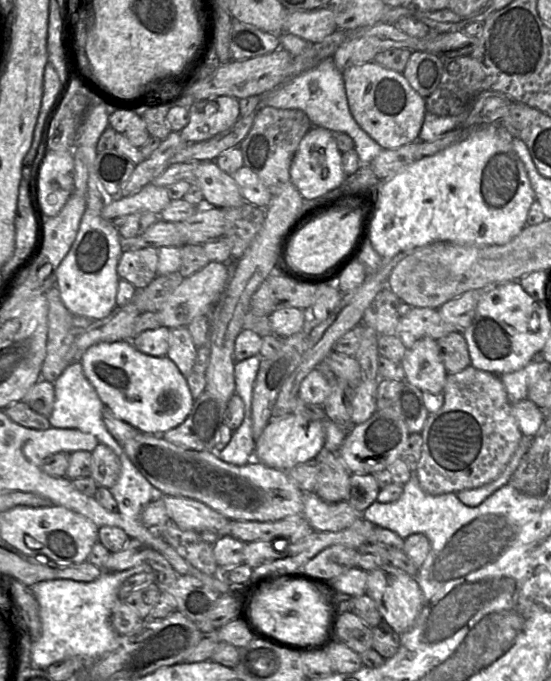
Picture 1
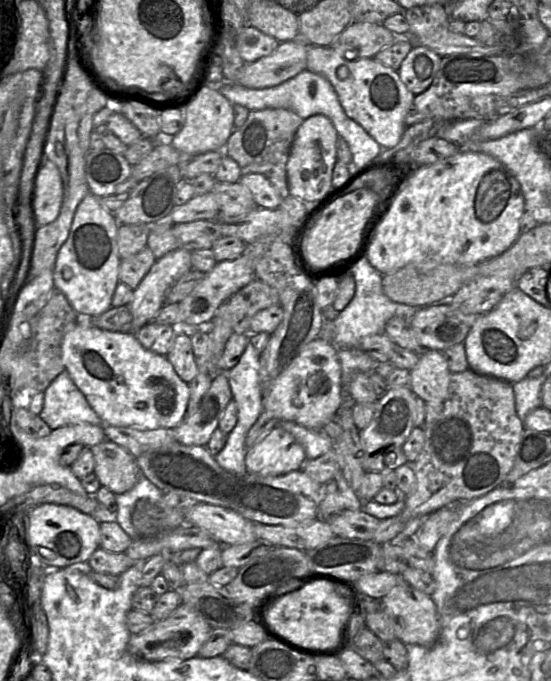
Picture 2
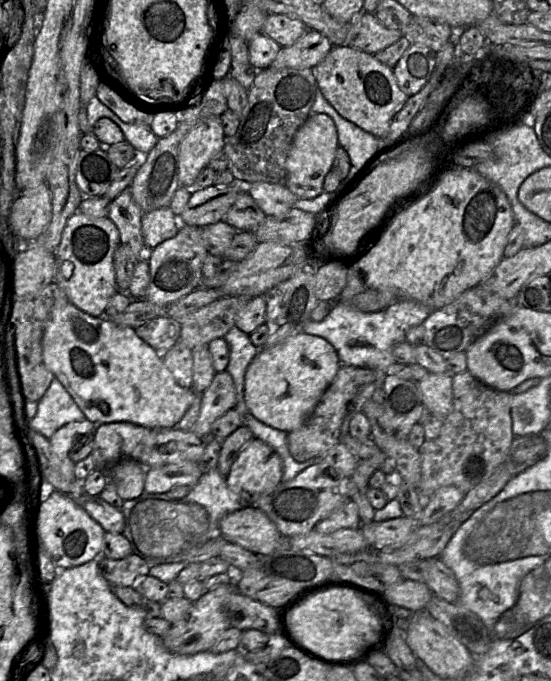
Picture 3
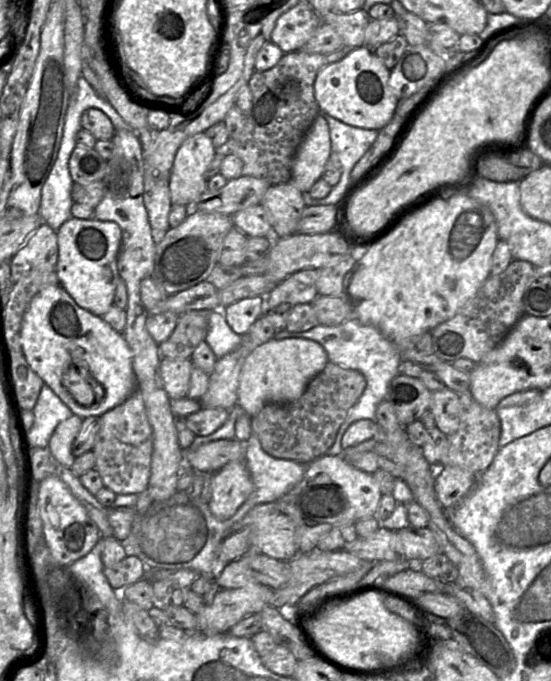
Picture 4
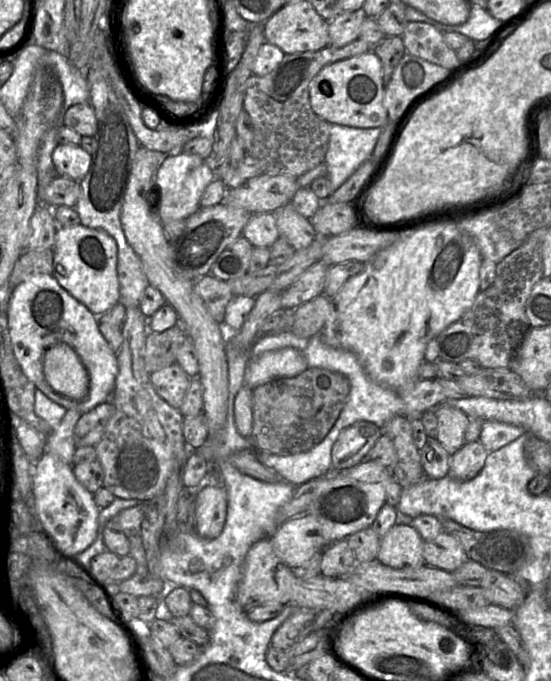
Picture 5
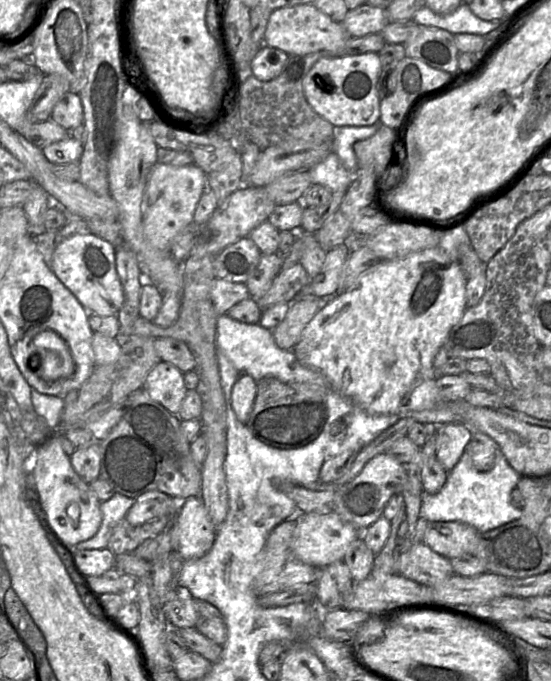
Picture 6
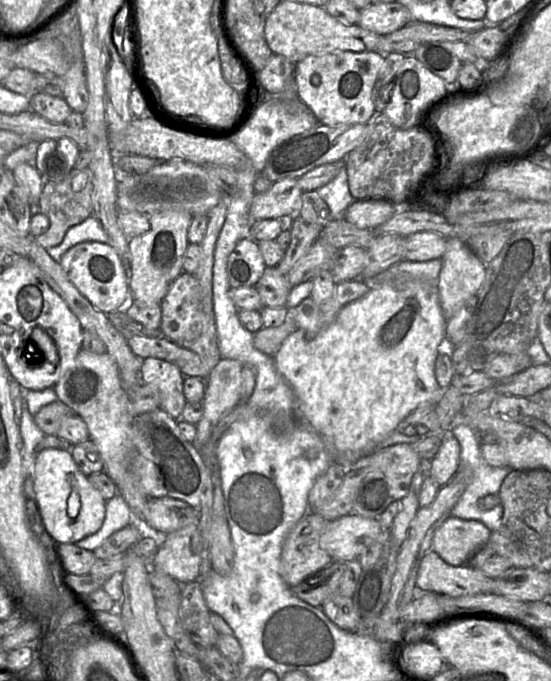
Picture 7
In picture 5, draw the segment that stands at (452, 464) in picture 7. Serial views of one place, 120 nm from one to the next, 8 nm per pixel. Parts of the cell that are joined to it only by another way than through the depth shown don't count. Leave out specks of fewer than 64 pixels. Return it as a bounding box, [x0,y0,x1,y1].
[436,404,470,456]

